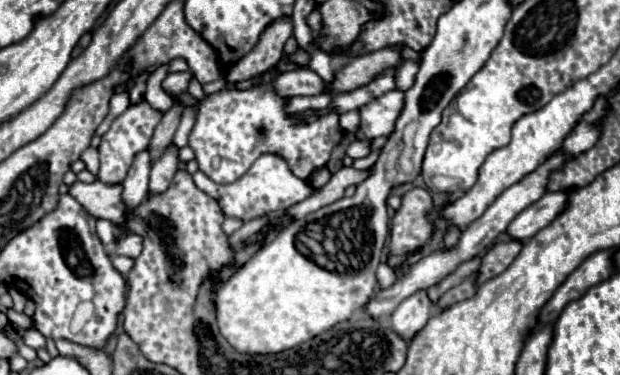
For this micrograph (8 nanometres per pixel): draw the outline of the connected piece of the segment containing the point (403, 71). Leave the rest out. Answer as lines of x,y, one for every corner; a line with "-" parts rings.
406,60
406,62
398,68
398,72
396,72
396,90
402,90
402,92
410,90
412,84
414,84
416,72
418,72
418,64

